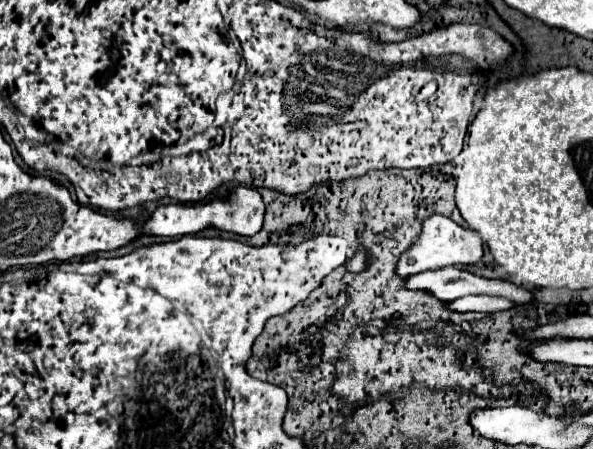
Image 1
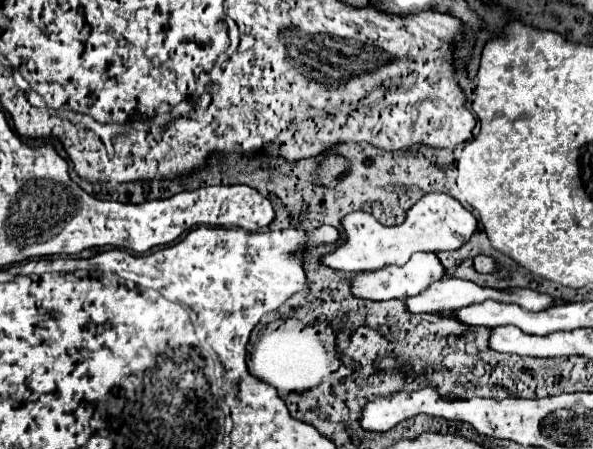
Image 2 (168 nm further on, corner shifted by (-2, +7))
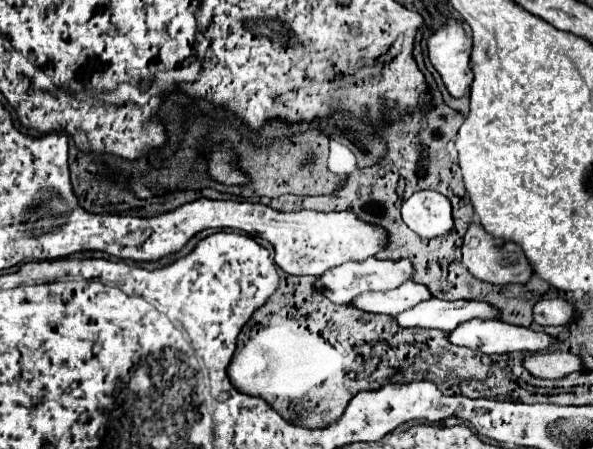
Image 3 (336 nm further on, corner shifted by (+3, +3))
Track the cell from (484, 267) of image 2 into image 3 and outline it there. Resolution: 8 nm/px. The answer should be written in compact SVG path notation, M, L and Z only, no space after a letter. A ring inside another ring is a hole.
M472 223L468 227L468 233L464 237L464 245L462 245L462 263L464 267L480 281L486 283L496 283L496 285L504 285L504 283L526 283L532 275L532 267L526 261L524 253L514 245L514 243L506 243L502 239L494 239L490 237L482 225Z

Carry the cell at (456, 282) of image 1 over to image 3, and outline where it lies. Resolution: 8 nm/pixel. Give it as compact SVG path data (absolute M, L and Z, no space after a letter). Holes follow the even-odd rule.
M368 257L364 263L350 263L350 265L340 265L338 269L326 271L320 281L316 283L318 289L324 291L324 295L336 303L336 305L352 305L352 301L360 293L376 293L376 291L390 291L400 287L406 281L414 279L414 265L410 259L374 259Z

